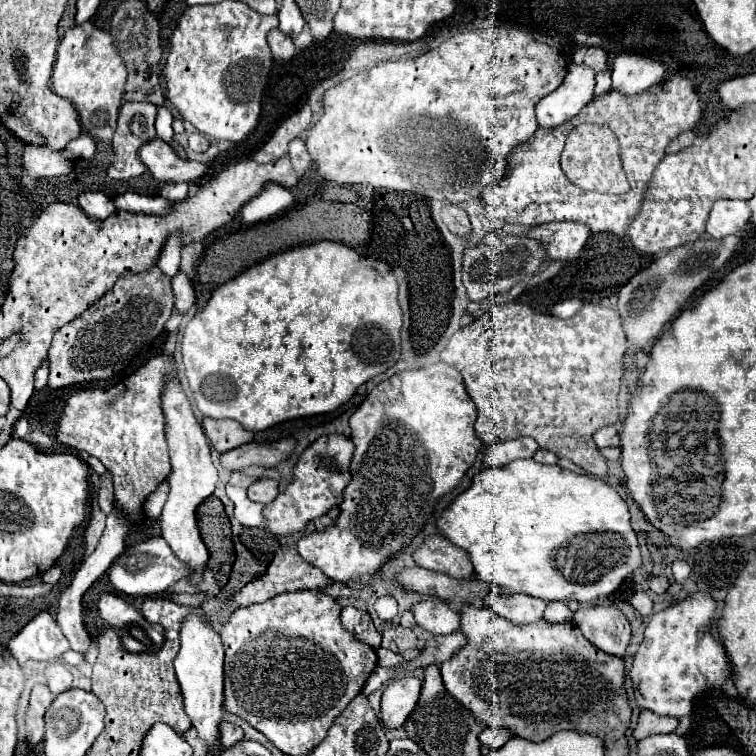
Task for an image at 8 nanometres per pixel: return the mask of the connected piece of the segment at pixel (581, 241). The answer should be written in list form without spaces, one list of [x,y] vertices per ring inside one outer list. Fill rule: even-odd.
[[[573,221],[545,223],[539,227],[533,227],[527,233],[527,237],[541,241],[551,261],[563,261],[563,259],[573,261],[579,257],[581,249],[591,237],[591,229],[581,223],[573,223]]]

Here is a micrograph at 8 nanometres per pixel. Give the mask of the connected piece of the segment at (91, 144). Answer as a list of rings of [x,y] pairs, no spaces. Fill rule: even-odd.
[[[81,133],[81,137],[69,141],[65,145],[65,149],[71,151],[75,157],[93,157],[93,153],[95,153],[95,141],[87,133]]]

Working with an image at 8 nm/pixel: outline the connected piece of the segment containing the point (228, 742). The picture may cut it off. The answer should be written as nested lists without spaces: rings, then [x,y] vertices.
[[[227,721],[221,723],[221,745],[225,749],[233,747],[241,739],[243,739],[243,729],[239,725],[233,725],[233,723],[227,723]]]

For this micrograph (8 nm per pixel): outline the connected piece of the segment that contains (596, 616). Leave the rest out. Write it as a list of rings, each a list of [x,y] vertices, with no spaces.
[[[581,607],[573,615],[573,623],[597,649],[623,657],[631,639],[631,625],[617,607]]]

